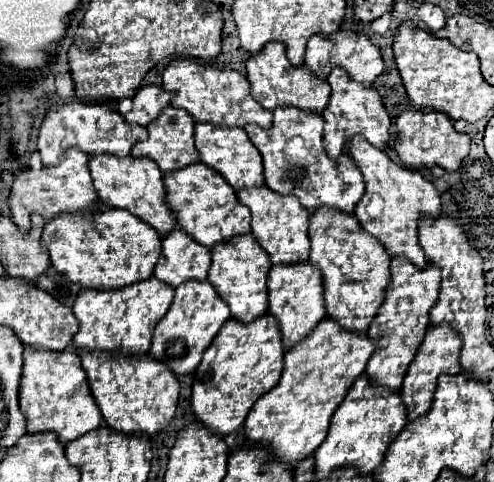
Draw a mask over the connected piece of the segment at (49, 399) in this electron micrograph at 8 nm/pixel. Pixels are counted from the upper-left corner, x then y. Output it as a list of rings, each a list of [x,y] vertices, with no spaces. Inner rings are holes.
[[[25,349],[23,353],[23,379],[21,379],[21,389],[19,389],[19,405],[27,417],[27,433],[29,435],[37,435],[37,433],[45,433],[51,431],[57,435],[57,441],[67,445],[69,441],[101,429],[103,421],[101,421],[101,413],[97,409],[97,403],[93,401],[89,383],[87,383],[87,375],[85,369],[81,365],[81,359],[77,357],[77,353],[73,351],[65,351],[65,353],[29,353],[29,349]]]

